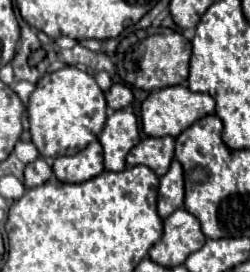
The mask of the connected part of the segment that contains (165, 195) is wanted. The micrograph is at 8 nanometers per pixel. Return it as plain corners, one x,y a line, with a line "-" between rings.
174,159
168,173
160,177
158,215
166,219
172,211
180,207
184,207
184,177
182,177
182,165

